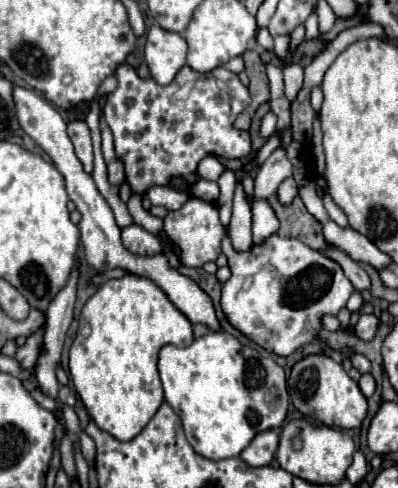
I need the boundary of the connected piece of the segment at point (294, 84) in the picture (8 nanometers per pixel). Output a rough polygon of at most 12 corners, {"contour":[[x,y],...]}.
{"contour":[[298,63],[284,67],[286,97],[294,101],[304,81]]}

